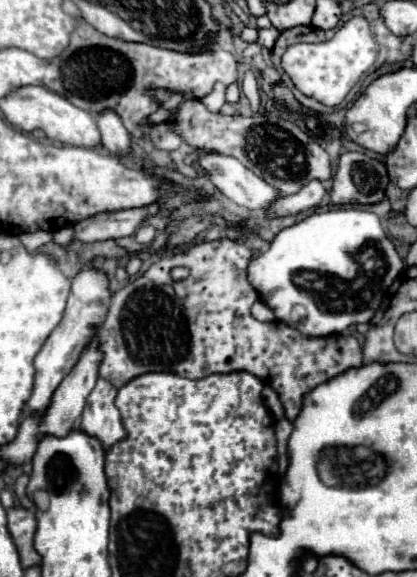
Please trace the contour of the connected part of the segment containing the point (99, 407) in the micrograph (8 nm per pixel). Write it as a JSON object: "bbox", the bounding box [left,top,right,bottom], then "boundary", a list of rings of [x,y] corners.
{"bbox":[80,378,126,448],"boundary":[[[98,378],[96,388],[90,392],[80,418],[80,430],[96,436],[104,448],[120,442],[126,434],[120,420],[120,410],[114,404],[116,392],[118,390],[108,380]]]}

